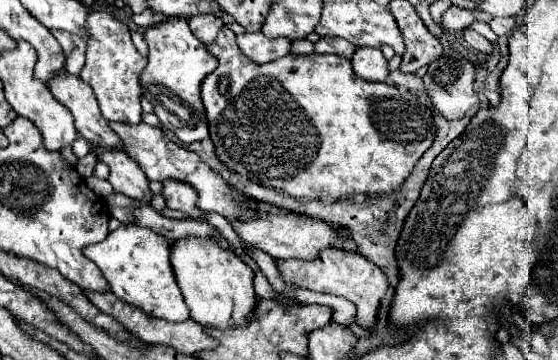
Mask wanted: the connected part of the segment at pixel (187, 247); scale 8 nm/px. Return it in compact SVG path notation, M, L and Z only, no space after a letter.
M183 237L171 243L171 267L177 285L191 311L191 319L203 327L231 327L247 323L255 307L253 269L245 265L233 251L225 251L213 239Z

